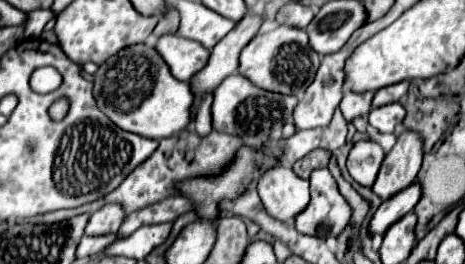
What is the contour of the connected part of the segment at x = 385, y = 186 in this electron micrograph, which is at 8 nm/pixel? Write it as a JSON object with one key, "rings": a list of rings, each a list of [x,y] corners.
{"rings":[[[404,128],[398,134],[394,148],[384,156],[376,182],[372,186],[372,190],[382,200],[394,196],[394,192],[400,192],[402,188],[414,182],[424,156],[422,142],[422,134],[414,130]]]}

